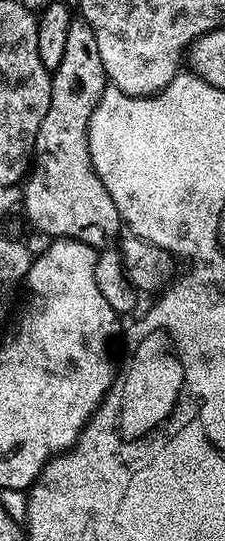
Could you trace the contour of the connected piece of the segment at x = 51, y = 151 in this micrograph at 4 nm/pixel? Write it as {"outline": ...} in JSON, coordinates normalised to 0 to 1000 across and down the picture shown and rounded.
{"outline":[[[333,33],[302,48],[284,107],[227,139],[222,157],[231,189],[213,189],[213,211],[196,211],[196,226],[178,226],[178,240],[160,240],[151,294],[89,355],[89,384],[116,390],[120,410],[160,427],[191,429],[204,440],[351,444],[422,462],[453,462],[467,451],[498,449],[507,442],[511,449],[529,442],[551,421],[551,401],[524,394],[524,377],[498,373],[498,359],[480,359],[480,344],[444,336],[391,277],[391,233],[409,218],[409,203],[427,203],[462,166],[480,161],[480,150],[462,115],[444,115],[444,92],[427,87],[427,63],[382,37]]]}

